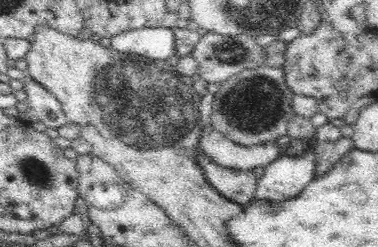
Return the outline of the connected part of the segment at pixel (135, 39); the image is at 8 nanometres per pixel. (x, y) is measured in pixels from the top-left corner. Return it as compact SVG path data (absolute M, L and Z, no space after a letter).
M141 27L111 38L111 49L125 54L138 54L150 60L167 60L176 56L174 32L170 28Z

